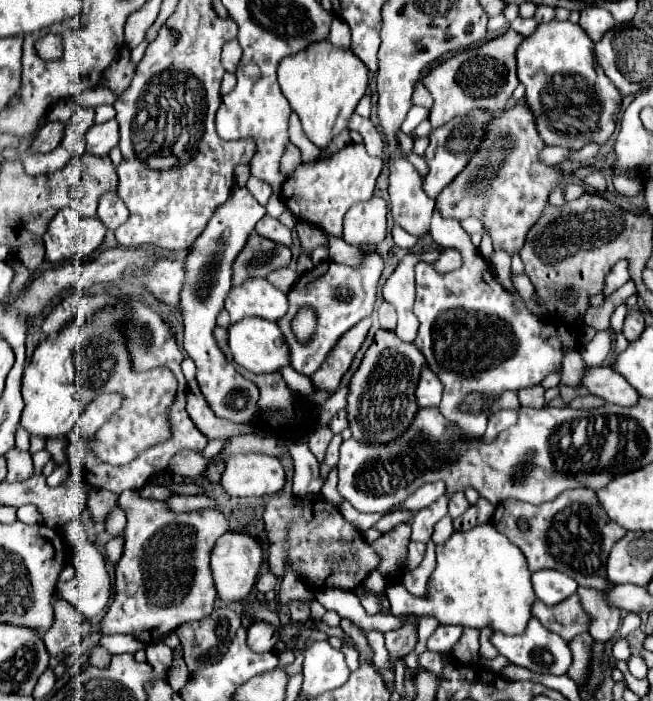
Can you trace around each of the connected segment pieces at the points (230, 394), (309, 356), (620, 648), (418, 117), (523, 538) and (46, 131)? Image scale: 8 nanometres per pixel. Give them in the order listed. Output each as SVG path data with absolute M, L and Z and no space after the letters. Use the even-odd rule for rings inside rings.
M235 187L229 199L221 207L217 207L209 225L193 243L193 251L187 255L187 279L185 289L181 293L181 309L185 323L183 347L195 361L197 381L211 411L231 423L243 423L253 417L253 413L257 411L259 391L253 381L239 375L235 367L227 361L225 353L217 345L217 339L213 337L213 329L216 326L217 313L221 311L223 301L231 291L231 265L243 249L247 237L251 235L255 223L263 215L265 207L259 205L253 195L249 195L249 189Z
M369 253L361 269L351 269L347 265L335 263L335 261L323 261L315 265L313 271L301 275L293 289L289 291L289 311L283 319L277 321L279 329L285 331L285 339L291 347L291 365L295 371L303 375L313 375L321 363L325 361L327 353L335 347L337 339L349 331L353 325L357 325L361 319L369 317L373 313L373 303L377 299L377 283L383 271L383 259L377 253ZM301 307L311 307L317 315L317 331L313 337L309 337L307 343L297 341L297 337L291 331L291 321Z
M618 640L612 649L612 655L617 661L628 661L631 656L629 645L626 640Z
M411 107L409 113L407 113L407 119L405 119L403 127L401 127L401 131L403 131L405 135L409 135L411 139L415 139L415 137L413 137L415 127L417 127L423 119L427 119L427 117L429 117L429 111L427 111L425 107Z
M569 489L563 491L557 499L543 505L531 505L517 499L509 499L509 503L505 501L497 505L493 523L523 551L531 571L557 569L573 577L581 587L593 587L605 591L605 587L613 587L613 583L605 579L605 563L609 551L613 543L617 543L617 539L625 535L623 527L617 527L617 523L605 517L607 517L605 509L601 507L597 493L593 489ZM507 505L509 505L509 517L507 517ZM521 519L529 523L527 531L519 529L517 523Z
M55 121L55 123L47 123L45 127L41 127L37 131L37 137L31 145L31 151L37 151L37 153L47 153L47 151L53 151L61 139L63 139L63 129L65 125Z

